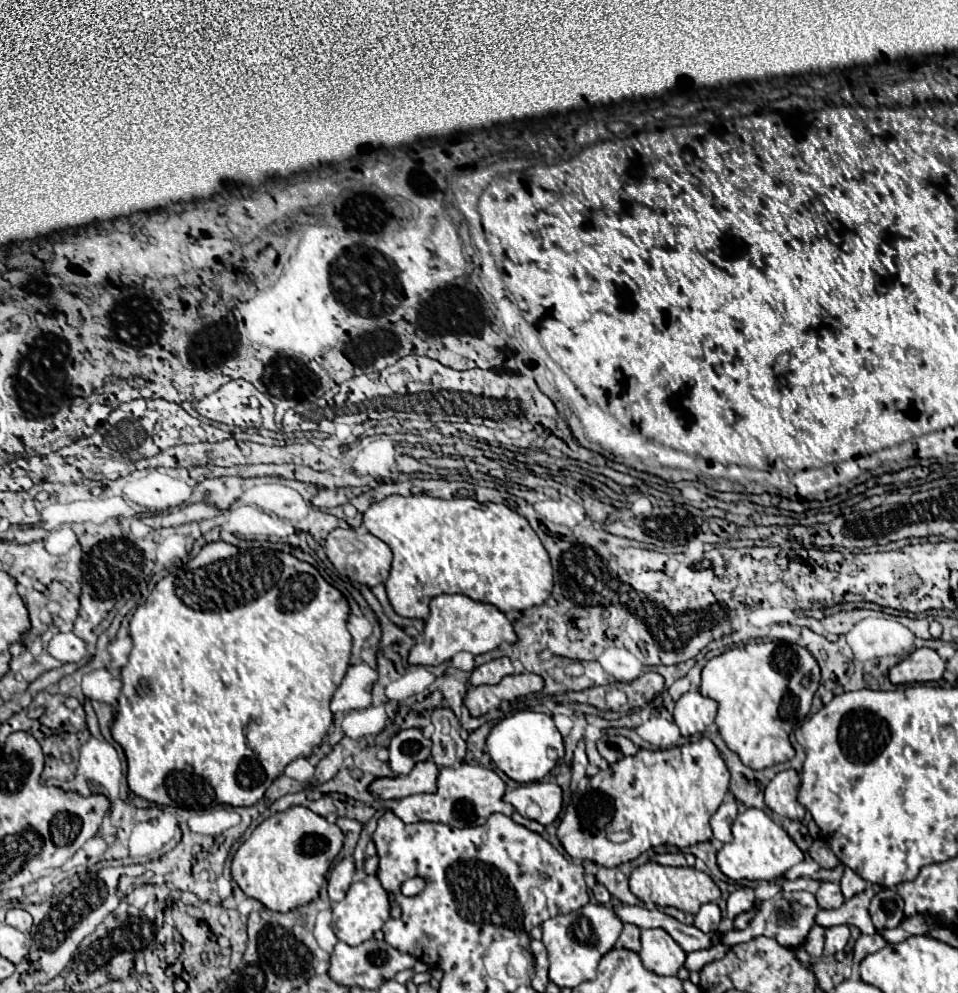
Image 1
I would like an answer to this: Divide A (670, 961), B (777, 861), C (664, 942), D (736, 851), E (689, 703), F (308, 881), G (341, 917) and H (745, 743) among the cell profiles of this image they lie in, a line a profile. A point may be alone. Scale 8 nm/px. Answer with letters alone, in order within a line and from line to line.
A C
B D
E
F
G
H

